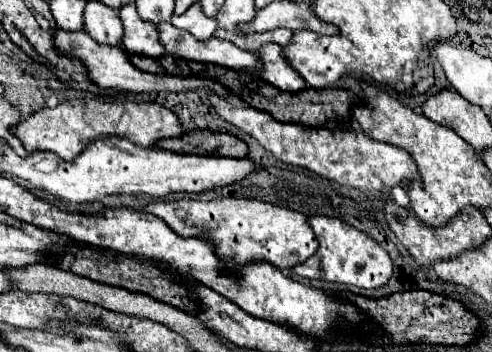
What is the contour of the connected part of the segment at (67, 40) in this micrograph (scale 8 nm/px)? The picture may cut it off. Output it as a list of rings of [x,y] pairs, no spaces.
[[[56,29],[54,33],[54,47],[68,57],[78,59],[86,71],[92,83],[96,83],[100,89],[116,89],[116,91],[130,91],[130,93],[144,93],[144,91],[192,91],[202,85],[204,79],[198,77],[170,77],[170,75],[154,75],[154,73],[144,73],[136,69],[130,61],[128,55],[122,47],[112,47],[112,45],[100,45],[96,43],[84,29],[80,31],[64,31]]]

